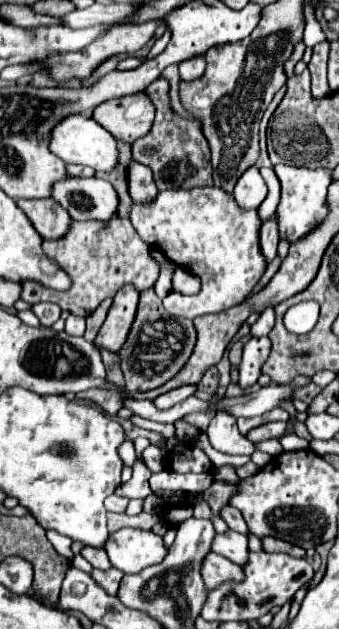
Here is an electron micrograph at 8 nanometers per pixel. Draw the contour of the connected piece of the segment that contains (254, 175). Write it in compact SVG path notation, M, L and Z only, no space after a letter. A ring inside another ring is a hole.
M250 167L236 183L234 199L242 209L258 209L260 203L266 199L266 183L256 167Z

